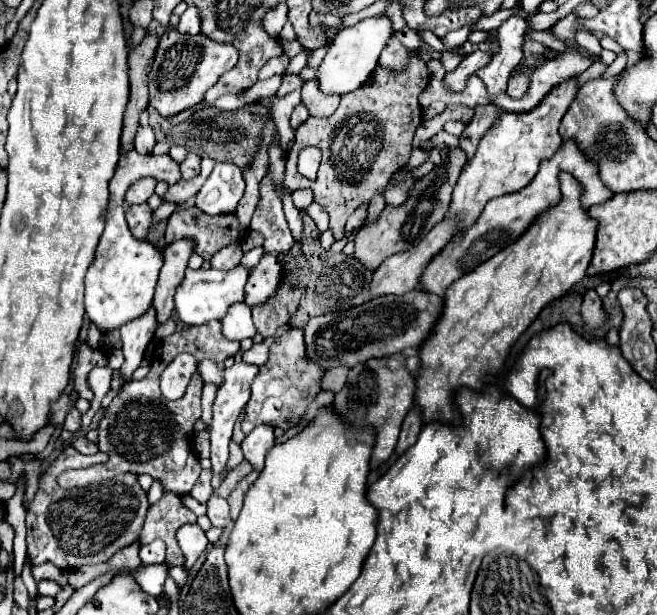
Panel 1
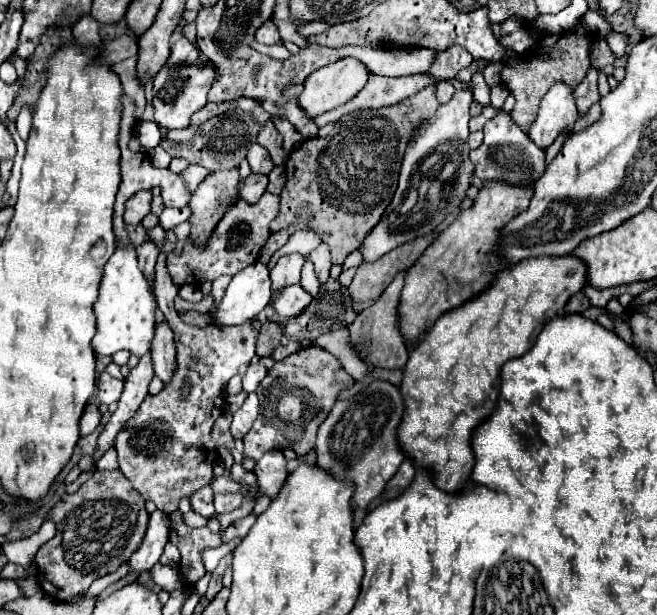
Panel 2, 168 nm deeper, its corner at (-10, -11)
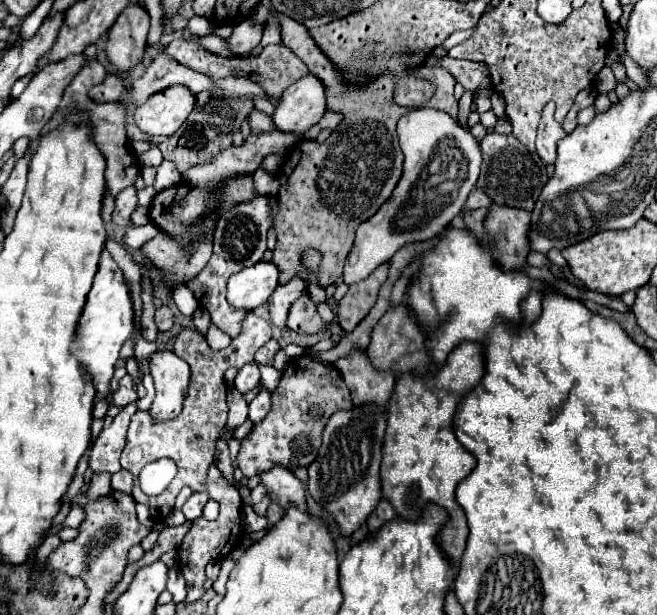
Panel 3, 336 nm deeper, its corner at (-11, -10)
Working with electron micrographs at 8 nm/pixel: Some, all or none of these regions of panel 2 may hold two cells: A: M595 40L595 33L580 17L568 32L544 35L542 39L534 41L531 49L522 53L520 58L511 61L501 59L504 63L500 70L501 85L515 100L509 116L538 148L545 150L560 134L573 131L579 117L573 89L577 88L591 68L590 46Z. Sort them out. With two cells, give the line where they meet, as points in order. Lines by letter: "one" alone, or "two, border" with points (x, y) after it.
A: two, border (572, 89), (558, 80), (545, 92), (539, 101), (535, 120), (528, 128), (529, 134)

